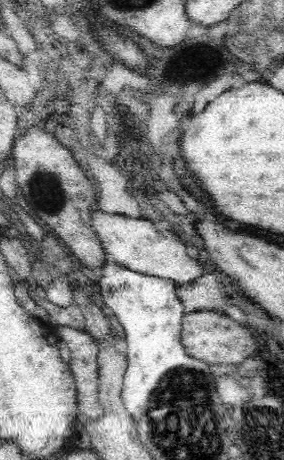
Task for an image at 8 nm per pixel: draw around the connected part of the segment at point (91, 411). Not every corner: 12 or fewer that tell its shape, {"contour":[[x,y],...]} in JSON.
{"contour":[[54,325],[71,353],[78,414],[103,417],[98,399],[99,347],[87,333]]}

